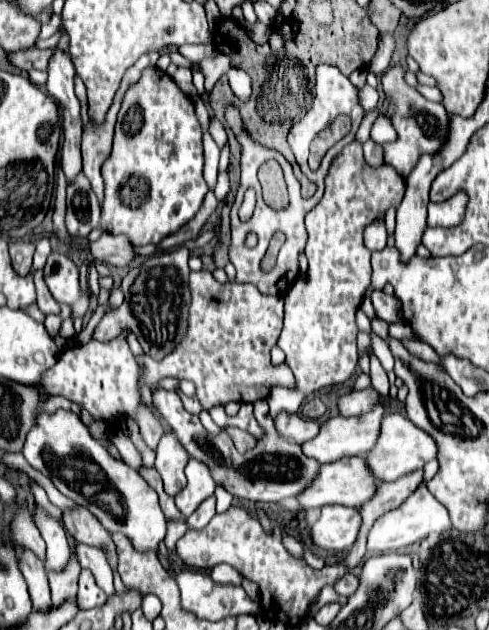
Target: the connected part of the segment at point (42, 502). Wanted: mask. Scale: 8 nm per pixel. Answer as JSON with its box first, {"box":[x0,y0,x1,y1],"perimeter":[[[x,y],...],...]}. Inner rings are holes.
{"box":[30,483,62,518],"perimeter":[[[34,483],[30,487],[31,493],[33,494],[35,501],[46,511],[48,511],[52,516],[56,518],[61,518],[62,510],[54,506],[48,499],[45,490],[39,486],[38,484]]]}

